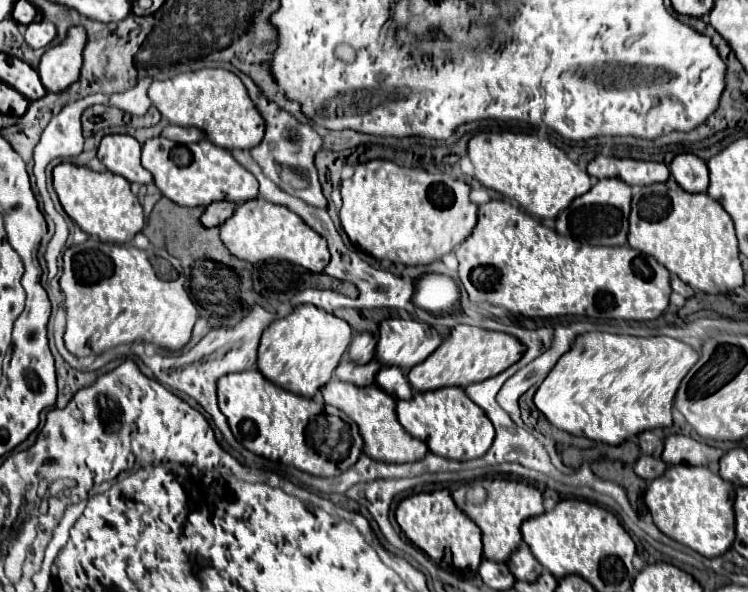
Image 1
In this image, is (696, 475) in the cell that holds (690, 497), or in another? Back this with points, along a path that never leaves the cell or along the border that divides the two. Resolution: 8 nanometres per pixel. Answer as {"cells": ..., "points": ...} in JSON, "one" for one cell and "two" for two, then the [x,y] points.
{"cells":"one","points":[[696,486]]}

